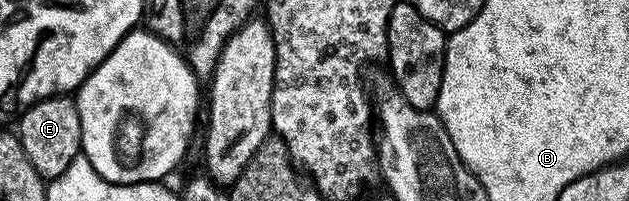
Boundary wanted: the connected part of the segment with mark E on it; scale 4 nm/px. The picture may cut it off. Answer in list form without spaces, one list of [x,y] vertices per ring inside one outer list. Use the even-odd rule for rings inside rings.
[[[63,94],[36,101],[17,121],[16,135],[22,141],[24,154],[28,154],[28,162],[32,162],[32,166],[36,166],[36,170],[47,181],[54,180],[68,169],[82,150],[77,99],[73,95]]]

